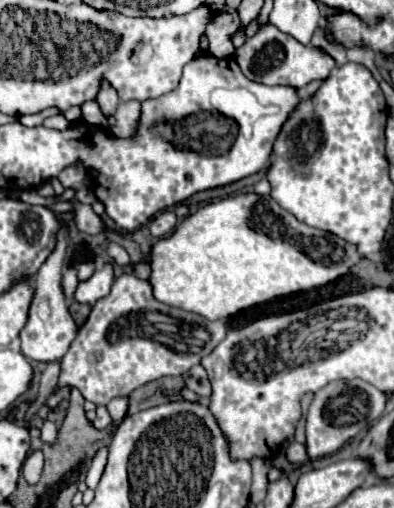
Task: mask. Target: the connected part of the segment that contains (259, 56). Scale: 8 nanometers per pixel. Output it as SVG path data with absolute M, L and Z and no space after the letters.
M274 25L258 29L240 49L236 49L236 61L242 73L252 81L264 85L290 85L290 87L302 87L314 79L326 79L330 71L336 67L334 59L328 53L312 45L298 43L294 37L282 33Z

